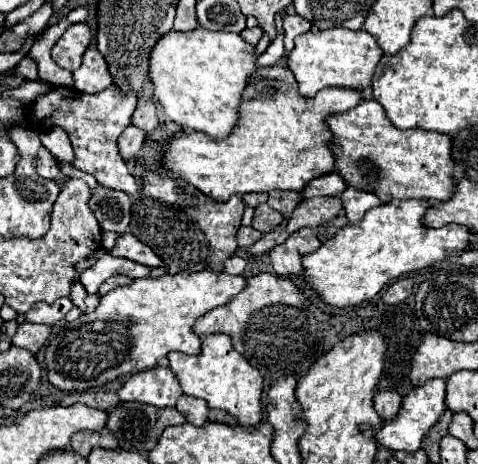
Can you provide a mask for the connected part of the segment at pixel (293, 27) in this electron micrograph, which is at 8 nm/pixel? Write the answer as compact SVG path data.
M284 15L284 45L286 45L286 51L292 51L294 39L298 35L302 35L304 29L310 31L310 27L312 27L312 23L306 21L300 15Z

